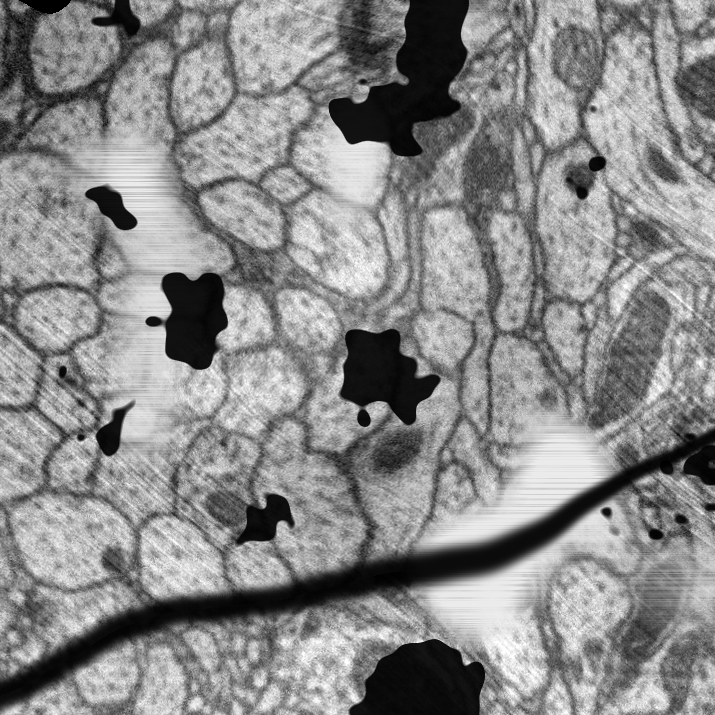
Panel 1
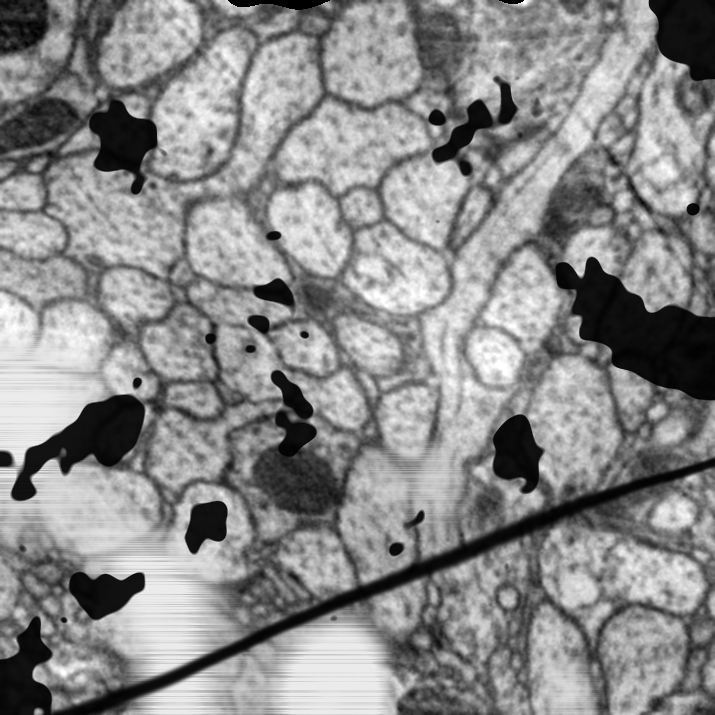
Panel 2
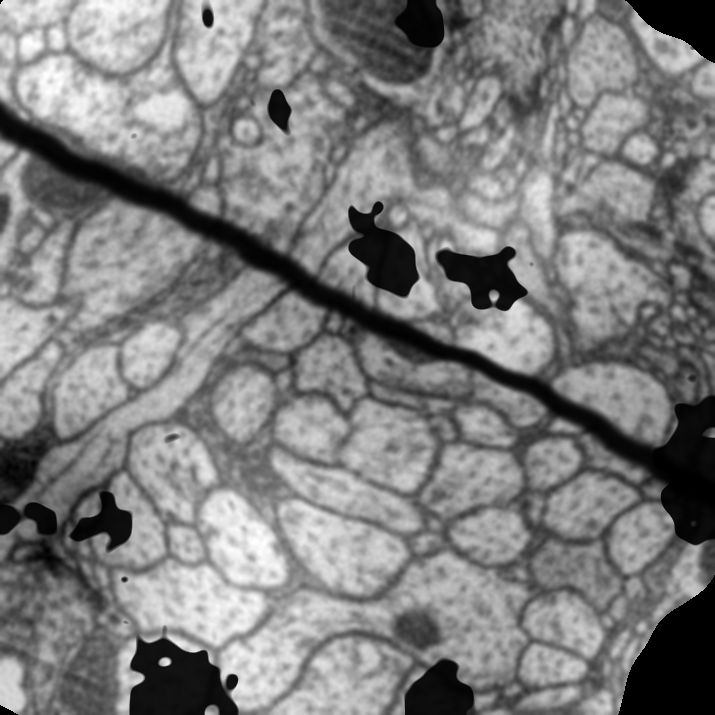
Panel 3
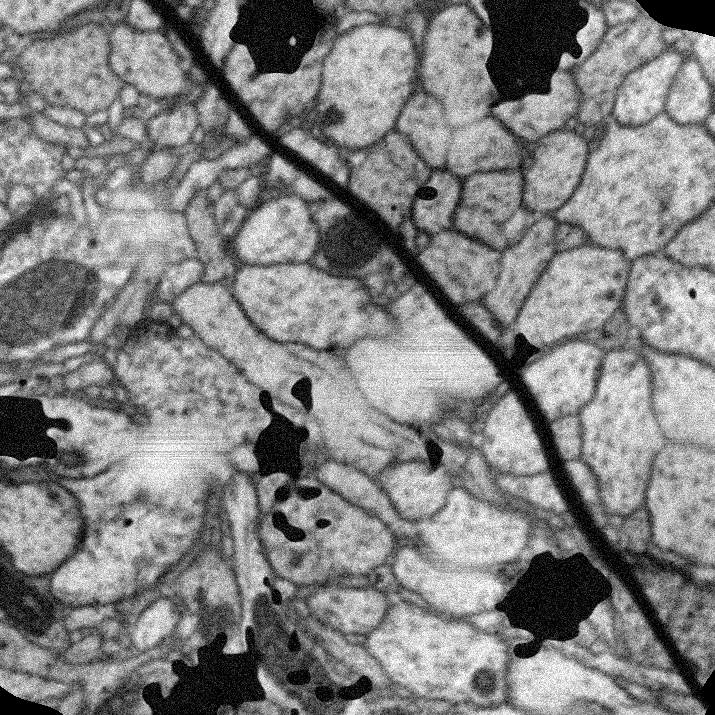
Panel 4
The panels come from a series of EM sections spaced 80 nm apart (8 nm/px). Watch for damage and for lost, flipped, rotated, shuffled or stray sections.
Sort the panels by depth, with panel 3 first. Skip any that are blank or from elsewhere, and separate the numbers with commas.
3, 2, 4, 1

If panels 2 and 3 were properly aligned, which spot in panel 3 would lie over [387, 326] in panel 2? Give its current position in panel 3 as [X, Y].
[208, 422]

